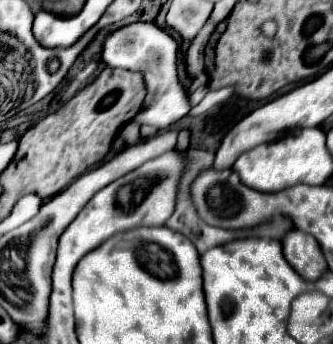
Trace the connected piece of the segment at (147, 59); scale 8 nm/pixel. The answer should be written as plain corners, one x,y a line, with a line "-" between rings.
136,21
104,37
100,57
106,67
140,71
142,75
146,75
148,97
144,99
144,105
140,113
134,117
134,121
152,125
156,129
168,129
170,125
180,121
184,115
188,115
190,103
188,103
186,89
178,79
176,53
178,53
178,43
166,31
162,31
154,21

